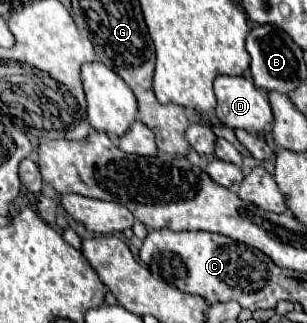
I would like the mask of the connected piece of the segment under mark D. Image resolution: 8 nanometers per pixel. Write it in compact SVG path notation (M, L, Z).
M217 76L213 88L217 96L215 114L225 126L259 134L273 122L267 94L255 88L249 78Z

